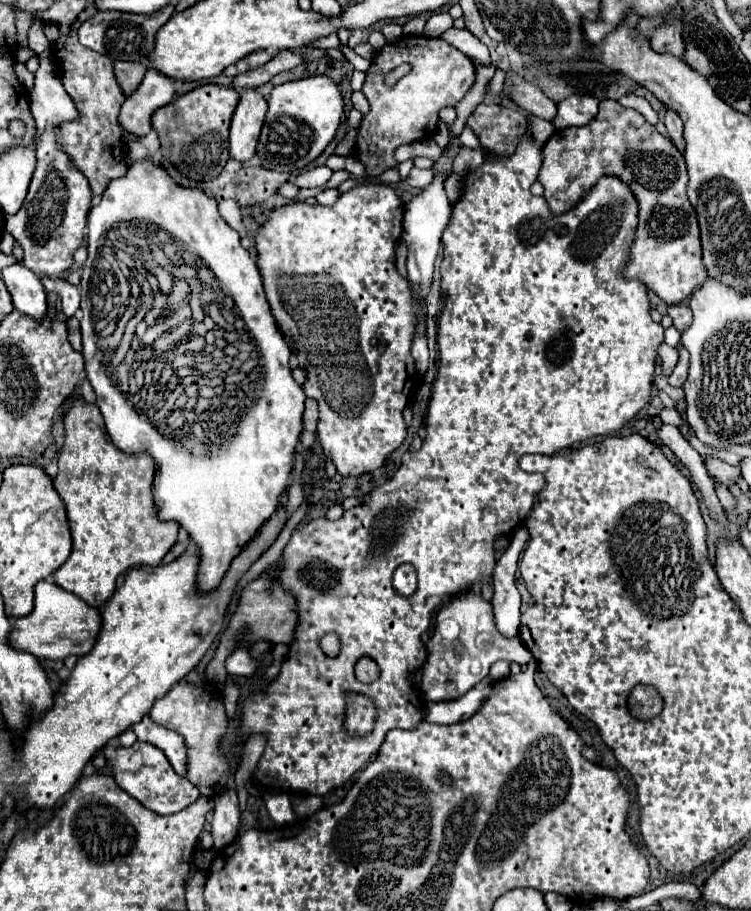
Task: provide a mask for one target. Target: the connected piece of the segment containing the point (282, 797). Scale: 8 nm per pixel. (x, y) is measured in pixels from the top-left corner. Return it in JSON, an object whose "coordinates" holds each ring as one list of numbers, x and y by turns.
{"coordinates":[[287,793,269,794,265,799,265,804,270,818,276,825,295,820,295,814,293,814,293,808,291,808,290,798]]}

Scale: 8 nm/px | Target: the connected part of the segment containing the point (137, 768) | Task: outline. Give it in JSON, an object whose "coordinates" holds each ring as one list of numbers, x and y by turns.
{"coordinates":[[137,740,129,747,105,746,105,756,107,756,109,764,113,766,111,774,115,776,117,784,125,792,129,792,133,798,137,798,145,808,149,808,157,814,181,812,183,808,191,806,199,798,197,786,193,786,187,778,177,776,175,770,171,768,169,760,165,758,165,754,159,748,155,748,153,744]]}

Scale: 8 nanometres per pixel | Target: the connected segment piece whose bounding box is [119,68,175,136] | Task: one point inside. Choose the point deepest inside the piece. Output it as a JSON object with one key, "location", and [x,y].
{"location":[156,90]}

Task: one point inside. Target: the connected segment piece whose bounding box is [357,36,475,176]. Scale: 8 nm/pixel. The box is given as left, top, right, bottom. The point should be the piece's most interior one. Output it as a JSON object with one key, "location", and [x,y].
{"location":[407,112]}

